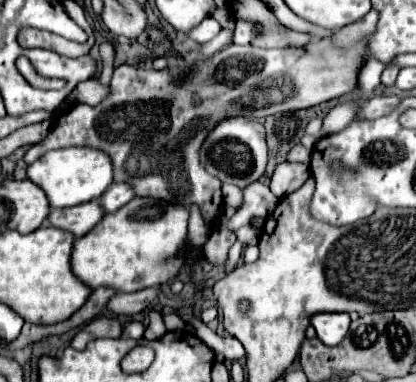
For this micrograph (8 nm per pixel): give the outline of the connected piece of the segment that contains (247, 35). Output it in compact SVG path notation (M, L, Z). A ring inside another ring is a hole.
M238 22L234 28L234 44L250 44L252 38L256 36L258 26L250 24L250 22Z

